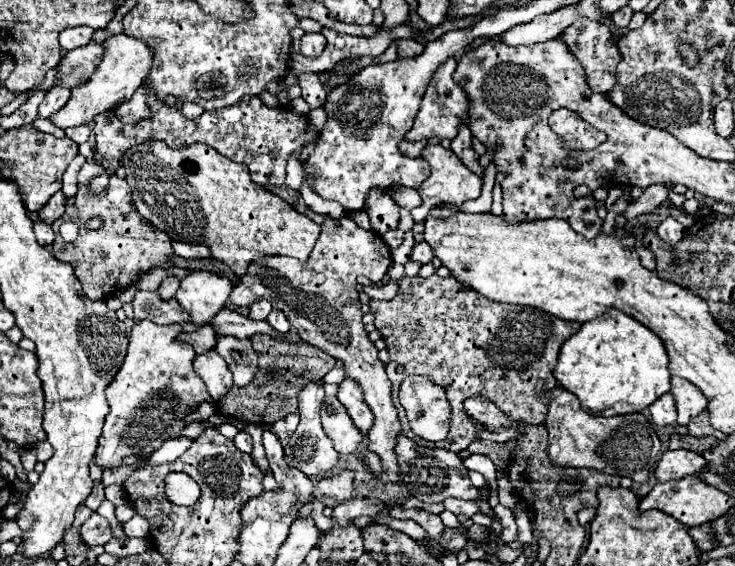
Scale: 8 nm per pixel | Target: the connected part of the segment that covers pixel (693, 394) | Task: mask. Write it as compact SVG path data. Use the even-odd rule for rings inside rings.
M671 378L671 394L677 402L677 424L687 426L691 418L695 418L699 412L707 408L707 396L695 388L695 384L683 380L683 378Z

